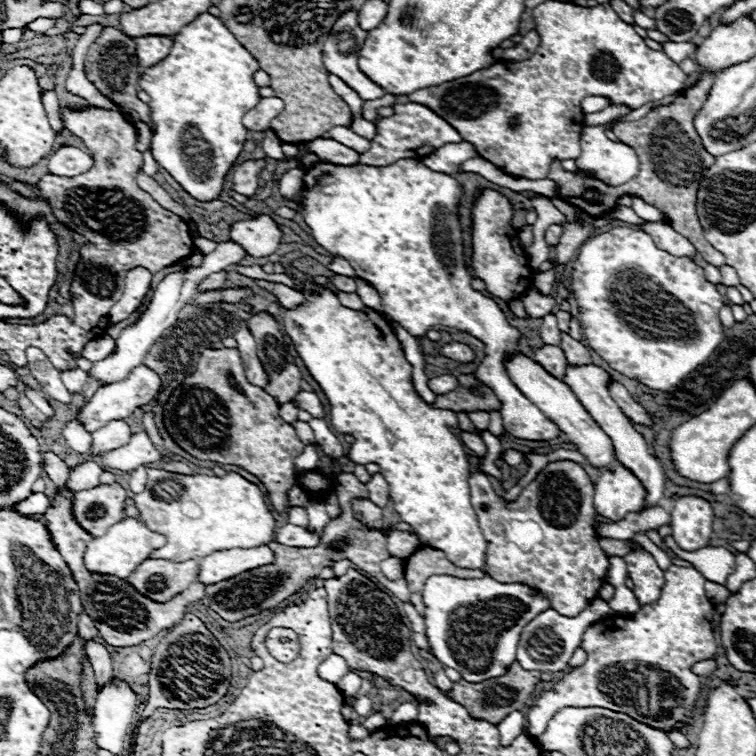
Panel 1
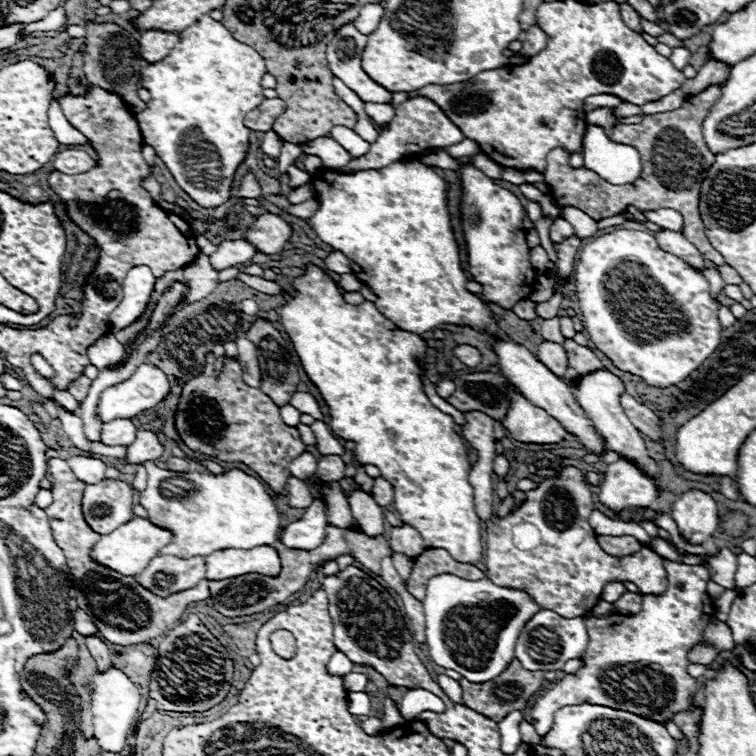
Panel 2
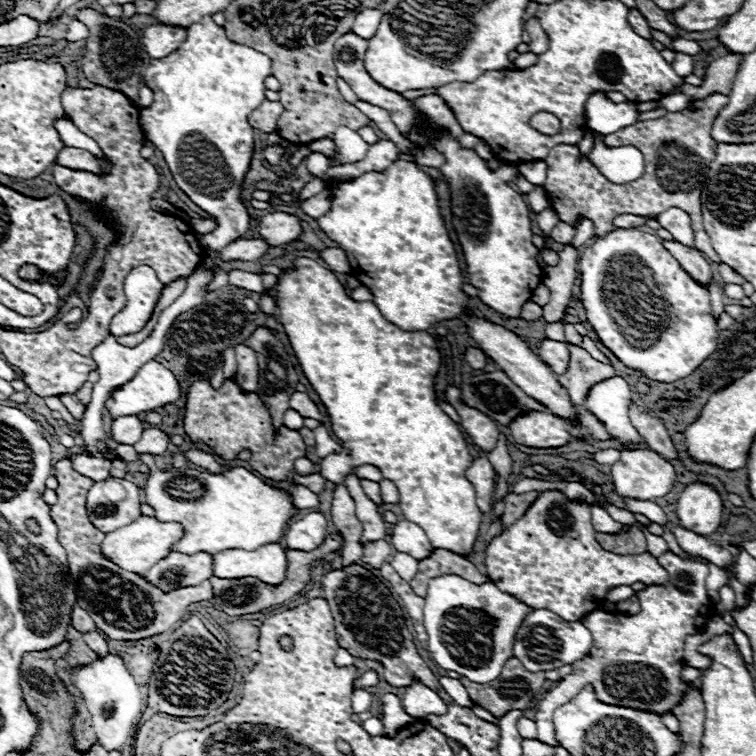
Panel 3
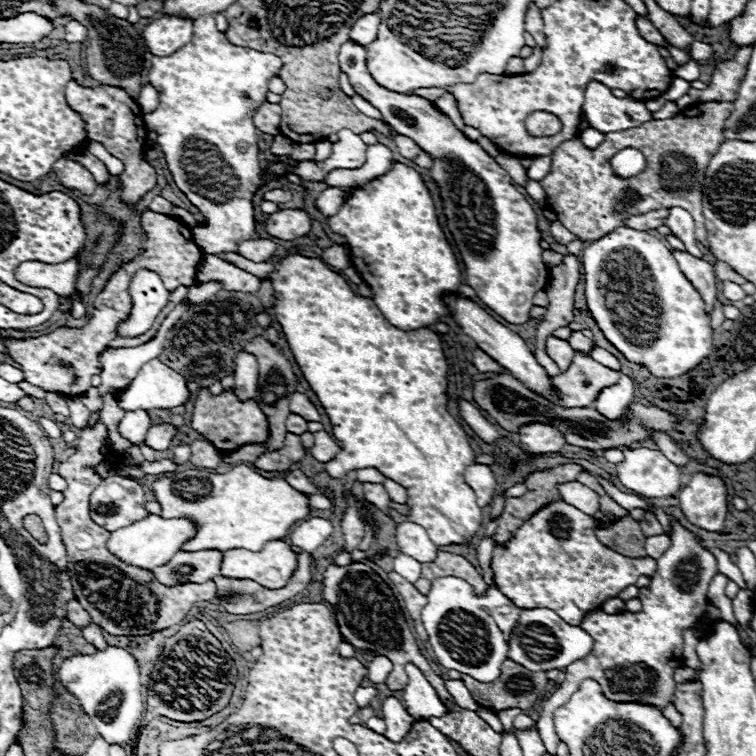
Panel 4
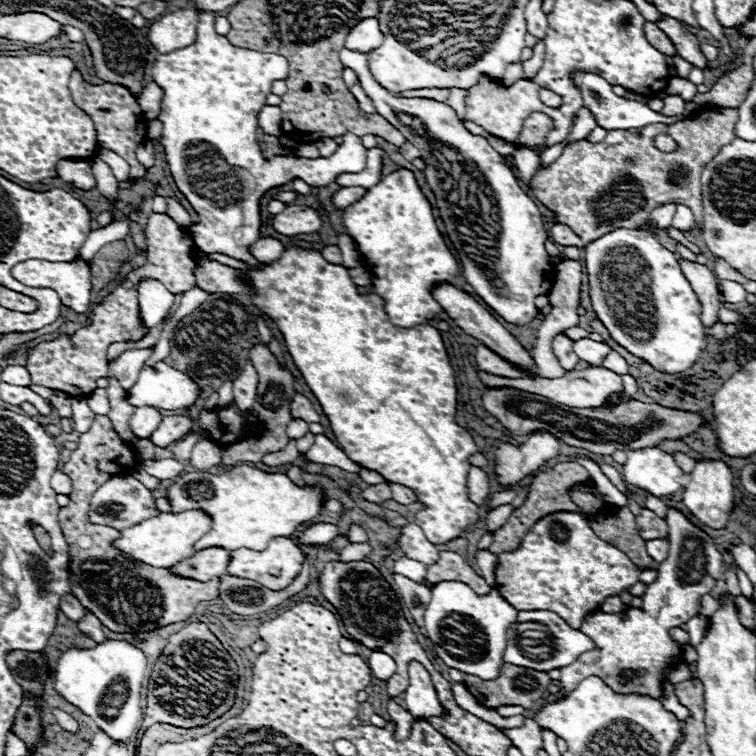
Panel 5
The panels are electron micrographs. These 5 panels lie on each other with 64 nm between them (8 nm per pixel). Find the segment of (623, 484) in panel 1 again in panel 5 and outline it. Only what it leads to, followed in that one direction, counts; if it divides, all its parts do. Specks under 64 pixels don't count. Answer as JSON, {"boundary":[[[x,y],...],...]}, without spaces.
{"boundary":[[[638,448],[626,452],[626,462],[620,470],[628,486],[650,492],[652,496],[674,494],[682,488],[682,470],[674,458],[660,448]]]}

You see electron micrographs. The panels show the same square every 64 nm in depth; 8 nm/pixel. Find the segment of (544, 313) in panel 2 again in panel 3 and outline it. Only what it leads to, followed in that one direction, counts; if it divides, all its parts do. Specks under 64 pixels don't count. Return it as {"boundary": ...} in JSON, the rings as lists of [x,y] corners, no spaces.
{"boundary":[[[566,244],[562,252],[558,252],[558,264],[546,266],[542,264],[542,254],[536,254],[540,266],[544,266],[544,280],[550,288],[550,302],[542,306],[542,318],[546,322],[562,322],[568,310],[568,302],[572,296],[572,286],[576,282],[576,262],[578,250],[572,244]]]}

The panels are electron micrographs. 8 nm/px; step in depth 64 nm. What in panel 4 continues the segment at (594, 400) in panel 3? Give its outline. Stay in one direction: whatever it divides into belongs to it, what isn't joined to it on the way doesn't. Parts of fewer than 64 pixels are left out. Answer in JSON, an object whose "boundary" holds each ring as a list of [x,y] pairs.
{"boundary":[[[620,376],[620,382],[616,382],[616,386],[608,386],[604,388],[598,398],[594,400],[592,408],[600,410],[600,414],[618,420],[624,416],[628,404],[632,404],[634,400],[634,382],[628,376]]]}

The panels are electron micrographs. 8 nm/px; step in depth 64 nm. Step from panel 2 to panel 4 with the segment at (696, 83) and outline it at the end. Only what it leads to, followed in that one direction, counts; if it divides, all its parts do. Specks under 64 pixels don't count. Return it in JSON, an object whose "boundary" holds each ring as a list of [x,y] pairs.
{"boundary":[[[752,46],[740,48],[732,58],[716,64],[712,72],[712,80],[706,90],[688,90],[688,96],[694,102],[710,102],[710,100],[728,100],[732,102],[738,96],[738,84],[746,74],[746,66],[752,54]]]}

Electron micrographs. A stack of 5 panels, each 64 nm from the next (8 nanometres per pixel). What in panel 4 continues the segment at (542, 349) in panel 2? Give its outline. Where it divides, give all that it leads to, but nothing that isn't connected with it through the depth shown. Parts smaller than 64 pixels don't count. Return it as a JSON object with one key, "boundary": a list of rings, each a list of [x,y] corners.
{"boundary":[[[548,338],[546,342],[546,354],[556,360],[560,372],[568,370],[568,366],[572,364],[572,356],[574,356],[574,350],[570,348],[570,344],[566,340],[560,340],[560,338]]]}

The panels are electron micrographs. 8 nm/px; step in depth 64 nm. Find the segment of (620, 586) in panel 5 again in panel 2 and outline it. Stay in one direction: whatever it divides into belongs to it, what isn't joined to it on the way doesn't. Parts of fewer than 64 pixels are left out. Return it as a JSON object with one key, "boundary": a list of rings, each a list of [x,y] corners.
{"boundary":[[[480,411],[466,412],[466,426],[460,432],[478,454],[468,478],[474,490],[476,514],[486,524],[486,576],[492,582],[532,594],[540,606],[554,610],[562,618],[586,614],[598,602],[608,582],[633,582],[640,588],[640,594],[662,594],[666,590],[666,570],[660,556],[652,550],[642,548],[632,556],[614,558],[598,546],[596,532],[588,524],[588,516],[594,510],[592,492],[584,474],[574,466],[556,468],[556,478],[542,478],[538,488],[526,492],[526,500],[518,510],[498,518],[492,510],[491,475],[495,456],[492,424],[494,420]]]}

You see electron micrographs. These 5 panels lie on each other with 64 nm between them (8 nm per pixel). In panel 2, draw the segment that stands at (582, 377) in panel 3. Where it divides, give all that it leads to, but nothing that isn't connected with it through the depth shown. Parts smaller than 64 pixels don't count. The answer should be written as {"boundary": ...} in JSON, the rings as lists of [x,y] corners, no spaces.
{"boundary":[[[566,338],[564,340],[564,350],[568,354],[568,372],[562,378],[564,382],[570,382],[574,376],[578,374],[586,374],[590,370],[602,370],[604,366],[600,364],[600,360],[594,356],[594,352],[586,346],[576,344],[574,340]]]}

